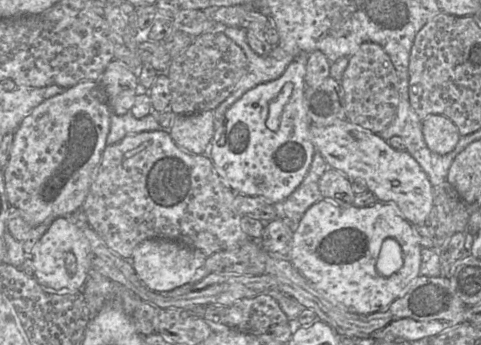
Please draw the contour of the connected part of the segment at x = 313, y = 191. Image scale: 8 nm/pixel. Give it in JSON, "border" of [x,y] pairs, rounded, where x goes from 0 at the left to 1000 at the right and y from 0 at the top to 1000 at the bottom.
{"border":[[[655,438],[642,493],[622,539],[580,594],[580,626],[613,661],[634,614],[669,571],[663,525],[682,478]]]}

